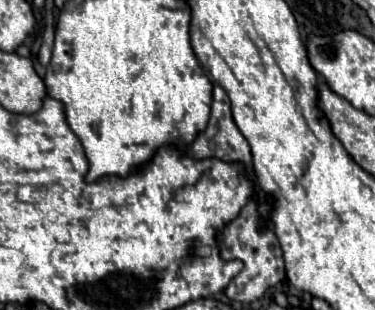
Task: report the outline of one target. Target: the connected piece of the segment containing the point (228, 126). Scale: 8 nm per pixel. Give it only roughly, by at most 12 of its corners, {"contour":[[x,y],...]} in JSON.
{"contour":[[214,85],[208,125],[190,145],[196,159],[242,161],[252,175],[248,141]]}

